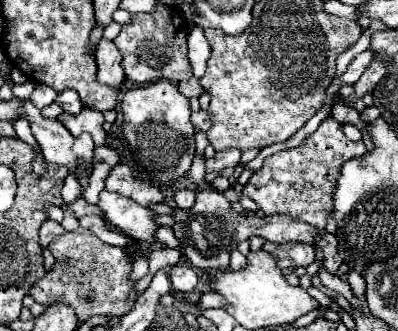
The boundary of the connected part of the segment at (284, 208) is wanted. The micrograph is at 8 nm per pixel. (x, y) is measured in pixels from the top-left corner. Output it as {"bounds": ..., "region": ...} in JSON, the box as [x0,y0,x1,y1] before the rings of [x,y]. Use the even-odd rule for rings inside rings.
{"bounds":[244,117,366,229],"region":[[[326,117],[322,125],[296,149],[280,151],[264,161],[264,167],[256,171],[244,185],[244,195],[256,201],[266,215],[288,215],[304,221],[316,229],[324,229],[332,209],[332,187],[336,187],[336,175],[340,167],[366,153],[364,143],[348,141],[342,133],[342,125],[332,117]]]}

